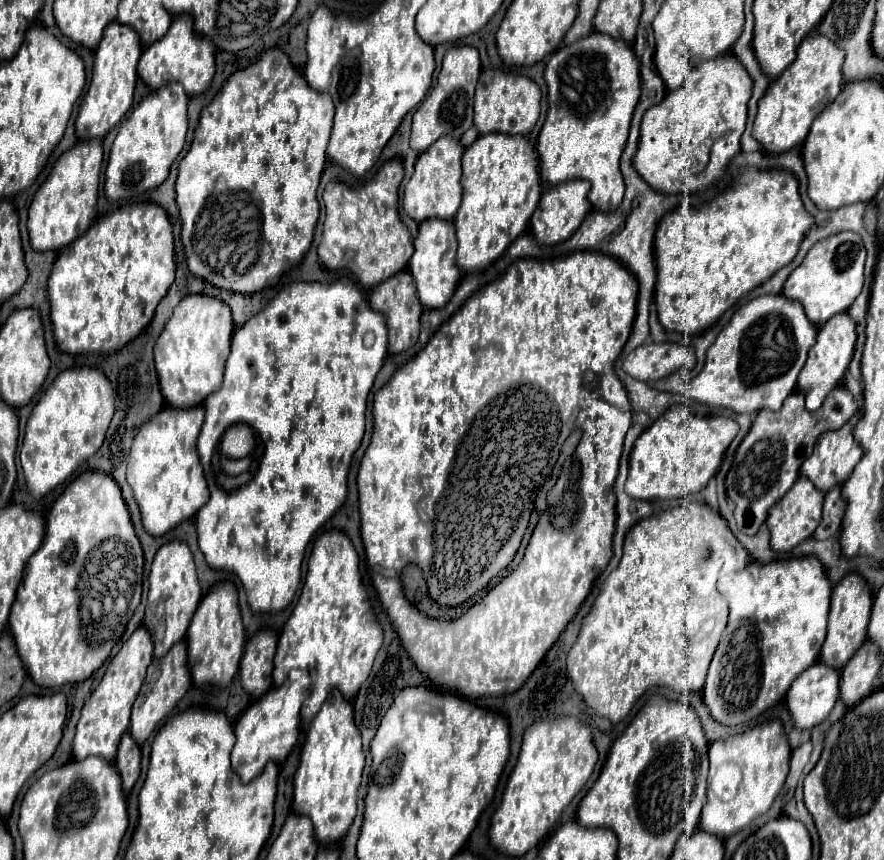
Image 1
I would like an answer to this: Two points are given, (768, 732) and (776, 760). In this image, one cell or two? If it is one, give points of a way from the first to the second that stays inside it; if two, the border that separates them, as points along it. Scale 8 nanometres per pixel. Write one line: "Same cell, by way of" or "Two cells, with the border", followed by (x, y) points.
Same cell, by way of (781, 750)

